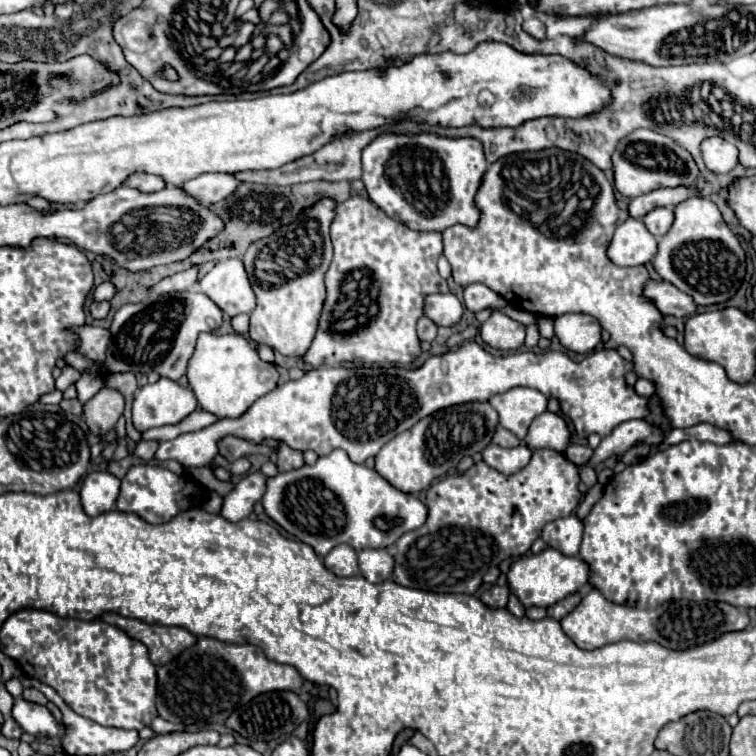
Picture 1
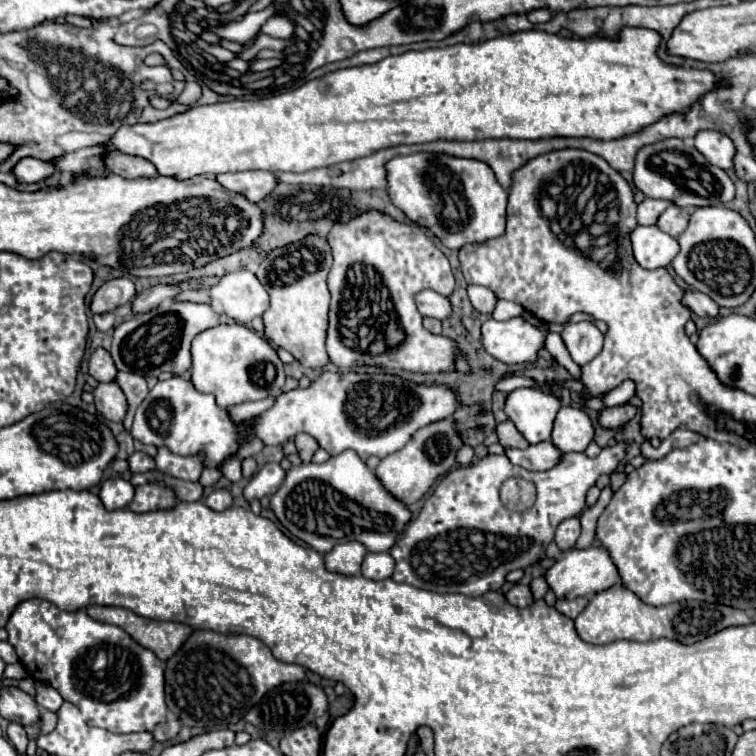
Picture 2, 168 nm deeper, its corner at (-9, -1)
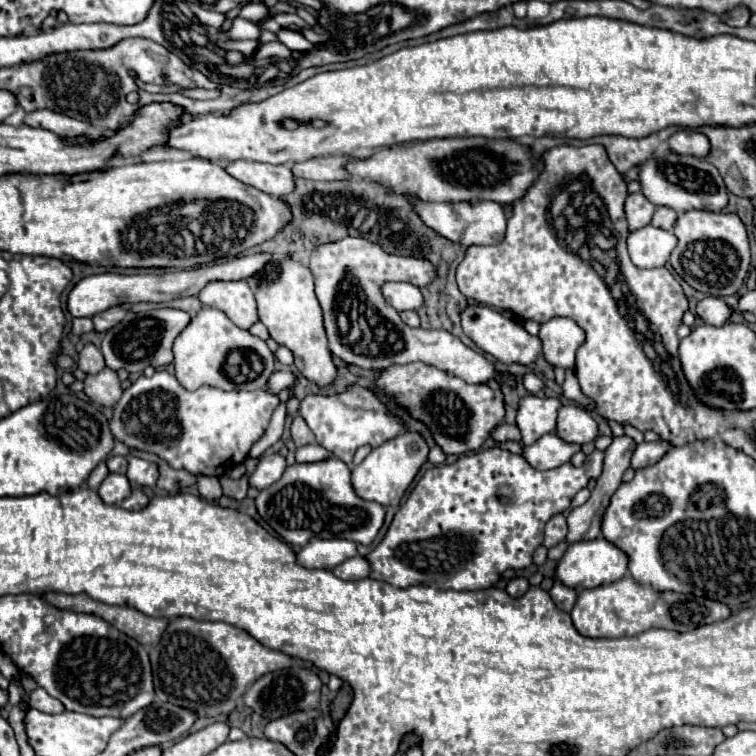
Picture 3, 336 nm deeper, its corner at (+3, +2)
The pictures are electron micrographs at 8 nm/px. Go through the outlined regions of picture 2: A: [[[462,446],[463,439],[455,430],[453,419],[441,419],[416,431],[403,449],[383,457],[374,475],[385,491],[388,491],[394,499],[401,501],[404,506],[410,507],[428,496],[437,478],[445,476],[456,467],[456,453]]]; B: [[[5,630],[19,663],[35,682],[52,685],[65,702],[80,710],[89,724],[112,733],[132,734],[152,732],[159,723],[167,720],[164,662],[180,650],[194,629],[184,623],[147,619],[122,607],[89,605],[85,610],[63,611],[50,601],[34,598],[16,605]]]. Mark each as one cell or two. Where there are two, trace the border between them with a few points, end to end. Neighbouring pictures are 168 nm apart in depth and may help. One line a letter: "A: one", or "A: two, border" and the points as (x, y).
A: one
B: two, border (84, 611), (102, 622), (113, 623), (123, 628), (140, 645), (151, 650), (163, 663)

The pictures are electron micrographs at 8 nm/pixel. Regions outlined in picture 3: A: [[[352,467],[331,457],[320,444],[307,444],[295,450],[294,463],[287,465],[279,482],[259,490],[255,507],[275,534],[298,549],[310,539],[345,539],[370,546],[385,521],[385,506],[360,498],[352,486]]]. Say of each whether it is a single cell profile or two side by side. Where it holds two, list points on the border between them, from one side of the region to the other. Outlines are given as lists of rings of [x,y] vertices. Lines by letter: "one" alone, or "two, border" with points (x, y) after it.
A: two, border (330, 457), (328, 456), (317, 461), (294, 462)

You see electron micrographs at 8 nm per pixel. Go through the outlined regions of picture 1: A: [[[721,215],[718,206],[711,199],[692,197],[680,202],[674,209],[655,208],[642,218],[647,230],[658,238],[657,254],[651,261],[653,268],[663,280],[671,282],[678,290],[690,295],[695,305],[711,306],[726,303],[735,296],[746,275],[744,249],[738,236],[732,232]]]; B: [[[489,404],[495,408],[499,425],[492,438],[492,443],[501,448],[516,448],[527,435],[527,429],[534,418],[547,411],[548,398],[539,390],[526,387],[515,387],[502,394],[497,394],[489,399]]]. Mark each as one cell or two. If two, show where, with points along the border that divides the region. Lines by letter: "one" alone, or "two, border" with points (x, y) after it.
A: two, border (674, 209), (672, 223), (658, 239)
B: two, border (499, 425), (509, 429), (521, 441)

